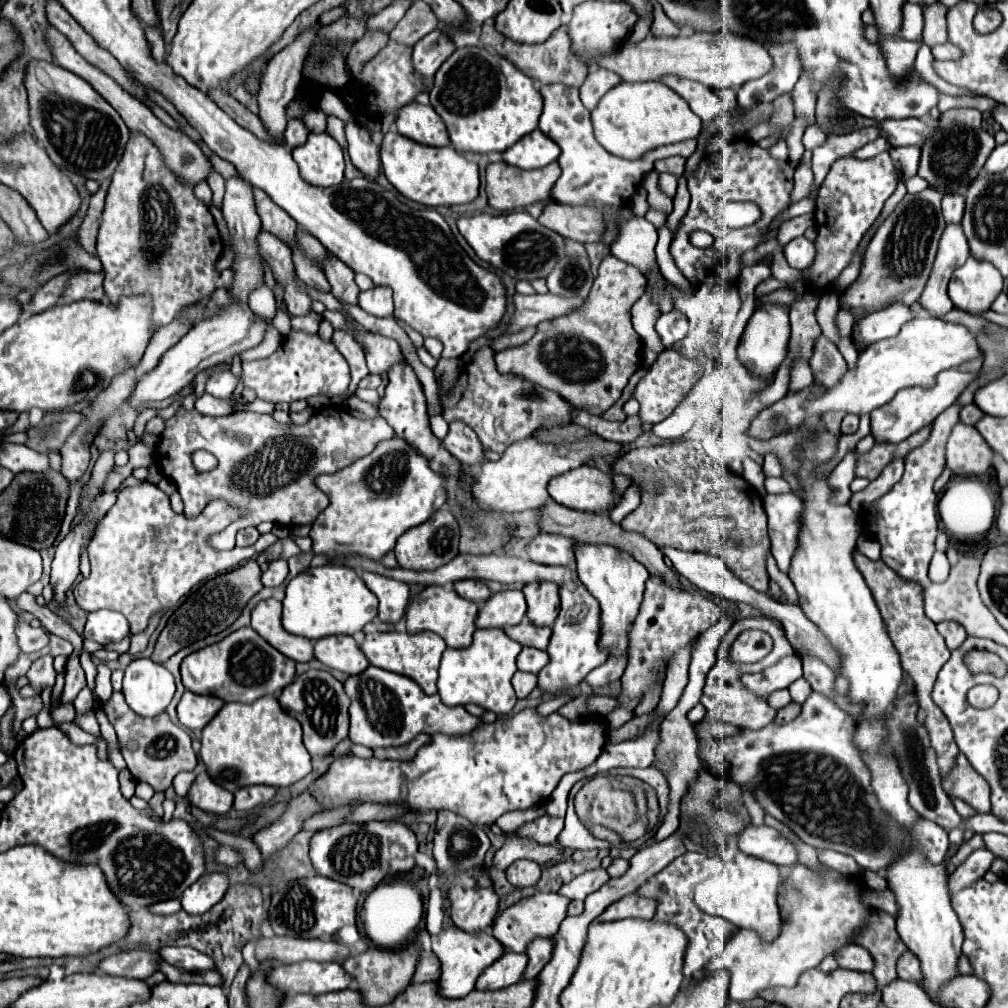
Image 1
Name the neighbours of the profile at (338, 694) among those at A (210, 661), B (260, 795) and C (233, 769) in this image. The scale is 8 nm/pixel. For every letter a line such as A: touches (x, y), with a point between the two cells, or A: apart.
A: touches (287, 685)
B: apart
C: touches (294, 718)

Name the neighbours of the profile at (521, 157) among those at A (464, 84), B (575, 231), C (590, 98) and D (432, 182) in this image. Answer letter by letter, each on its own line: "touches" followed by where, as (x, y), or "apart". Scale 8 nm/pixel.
A: touches (518, 139)
B: apart
C: apart
D: apart

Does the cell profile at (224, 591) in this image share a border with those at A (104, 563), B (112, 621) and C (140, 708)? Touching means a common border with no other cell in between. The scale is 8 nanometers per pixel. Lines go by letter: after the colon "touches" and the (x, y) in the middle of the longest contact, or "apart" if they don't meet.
A: touches (218, 575)
B: apart
C: touches (156, 661)

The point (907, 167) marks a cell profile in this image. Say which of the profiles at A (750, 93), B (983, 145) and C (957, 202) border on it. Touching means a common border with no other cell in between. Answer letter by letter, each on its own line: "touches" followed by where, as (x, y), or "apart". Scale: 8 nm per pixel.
A: apart
B: touches (919, 160)
C: apart

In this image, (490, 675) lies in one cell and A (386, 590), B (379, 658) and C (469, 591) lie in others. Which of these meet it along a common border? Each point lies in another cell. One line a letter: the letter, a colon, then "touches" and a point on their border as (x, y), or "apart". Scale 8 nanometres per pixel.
A: apart
B: touches (437, 669)
C: apart

